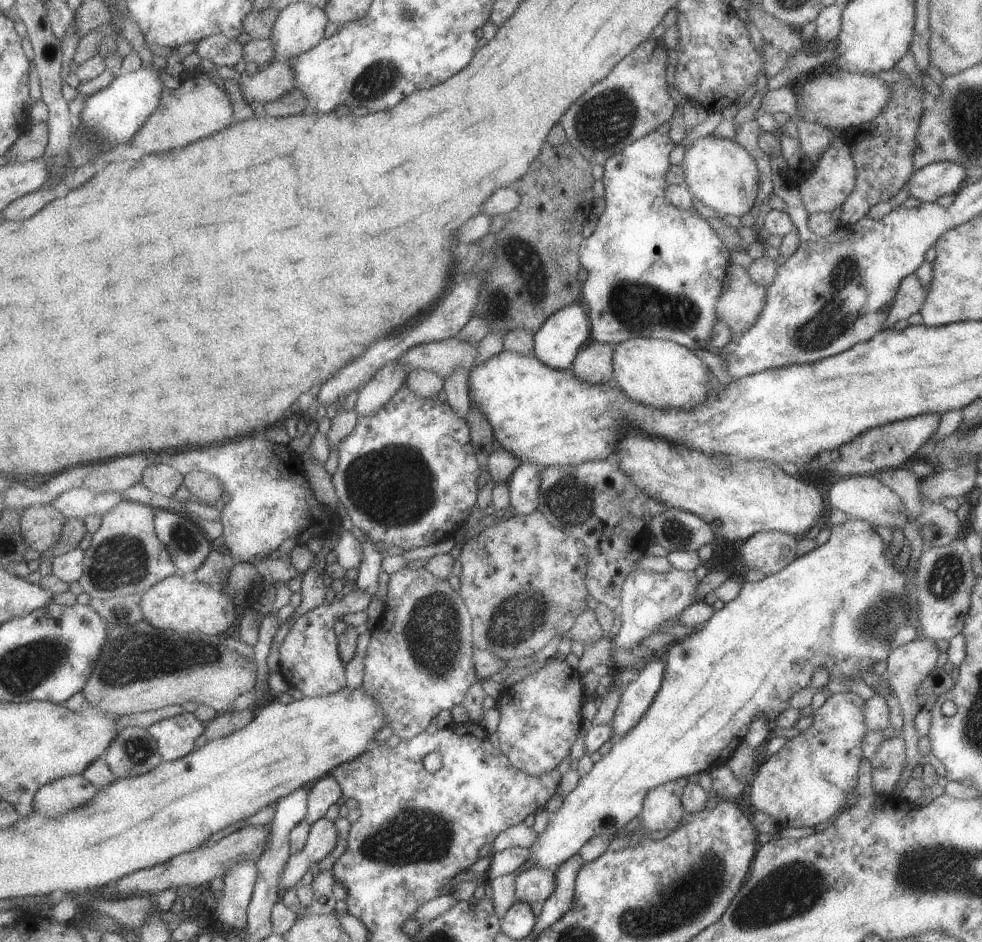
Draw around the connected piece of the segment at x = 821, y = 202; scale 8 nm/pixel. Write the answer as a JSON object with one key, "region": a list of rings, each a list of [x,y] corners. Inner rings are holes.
{"region":[[[836,140],[828,146],[820,162],[816,164],[814,171],[808,176],[807,180],[799,185],[799,195],[808,210],[808,214],[816,212],[834,212],[834,209],[844,204],[844,201],[852,194],[857,179],[855,162],[849,149]]]}

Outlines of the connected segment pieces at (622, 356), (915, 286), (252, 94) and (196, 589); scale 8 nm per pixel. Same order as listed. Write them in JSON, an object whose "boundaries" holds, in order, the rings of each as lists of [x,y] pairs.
{"boundaries":[[[[638,337],[615,344],[613,383],[638,404],[646,404],[658,410],[662,408],[692,410],[713,392],[709,384],[712,374],[706,362],[694,353],[694,349],[674,341]]],[[[916,274],[905,276],[900,282],[896,298],[893,300],[888,320],[884,328],[893,328],[898,320],[906,320],[916,312],[920,312],[925,303],[927,292]]],[[[280,61],[262,67],[258,74],[250,74],[247,70],[239,80],[246,102],[259,102],[266,105],[286,96],[296,89],[296,70],[290,61]]],[[[182,575],[171,576],[143,595],[142,610],[146,621],[162,630],[182,634],[221,635],[234,626],[239,618],[238,605],[234,603],[232,592],[226,588],[213,587],[198,580],[188,582]]]]}

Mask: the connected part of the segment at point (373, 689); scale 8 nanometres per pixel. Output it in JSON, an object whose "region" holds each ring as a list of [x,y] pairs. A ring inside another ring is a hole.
{"region":[[[405,566],[390,577],[388,620],[378,630],[373,630],[374,638],[366,656],[368,676],[364,687],[386,710],[388,732],[394,732],[402,739],[414,739],[426,732],[443,710],[464,706],[468,692],[479,682],[475,656],[475,620],[461,591],[425,566],[420,569]]]}

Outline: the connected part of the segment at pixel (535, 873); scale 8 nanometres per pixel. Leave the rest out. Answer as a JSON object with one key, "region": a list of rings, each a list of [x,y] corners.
{"region":[[[534,867],[518,876],[518,898],[522,902],[546,902],[558,890],[558,875],[548,868]]]}

